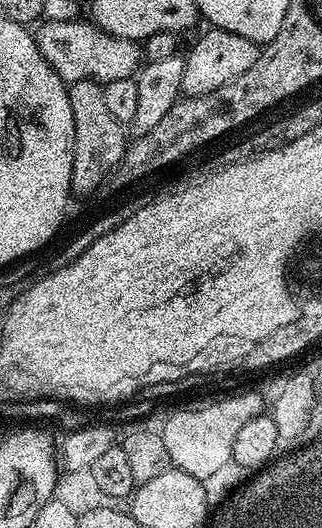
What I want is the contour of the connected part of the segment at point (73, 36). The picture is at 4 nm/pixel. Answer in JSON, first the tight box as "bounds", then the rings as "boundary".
{"bounds":[35,20,142,84],"boundary":[[[51,20],[35,34],[42,56],[66,84],[94,80],[100,84],[132,77],[142,63],[142,47],[138,41],[119,39],[101,31],[94,23],[75,20]]]}

